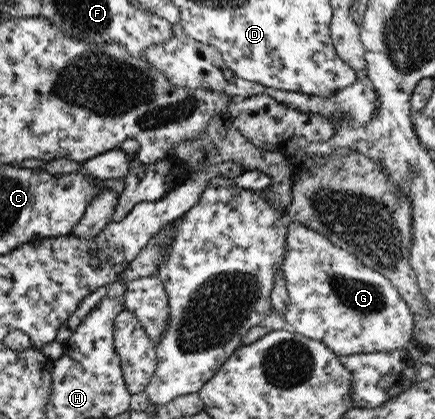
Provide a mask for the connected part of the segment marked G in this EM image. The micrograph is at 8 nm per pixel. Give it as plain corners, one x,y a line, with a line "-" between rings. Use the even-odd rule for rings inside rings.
292,221
287,225
286,250
282,270
288,294
283,315
287,329
322,342
336,356
404,349
412,339
414,315
392,283
379,271
366,267
346,249
334,245
320,233

